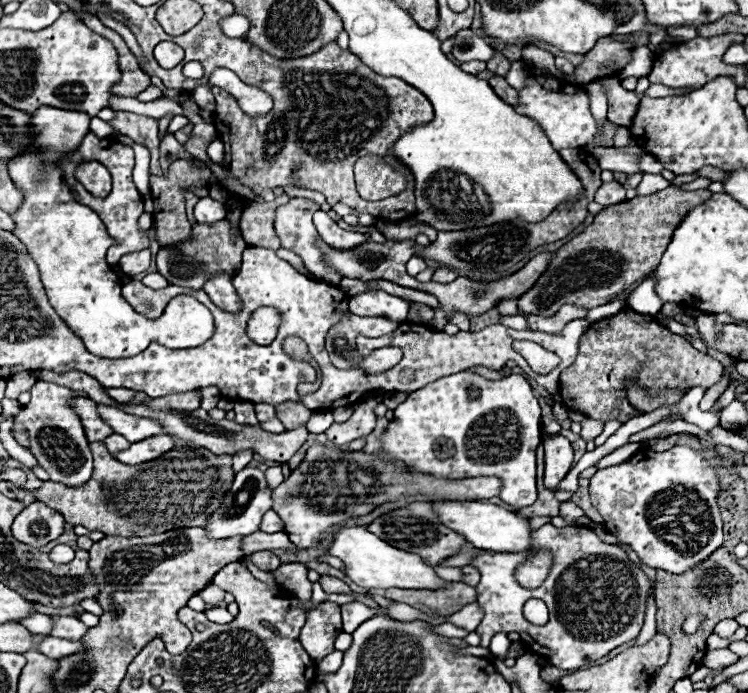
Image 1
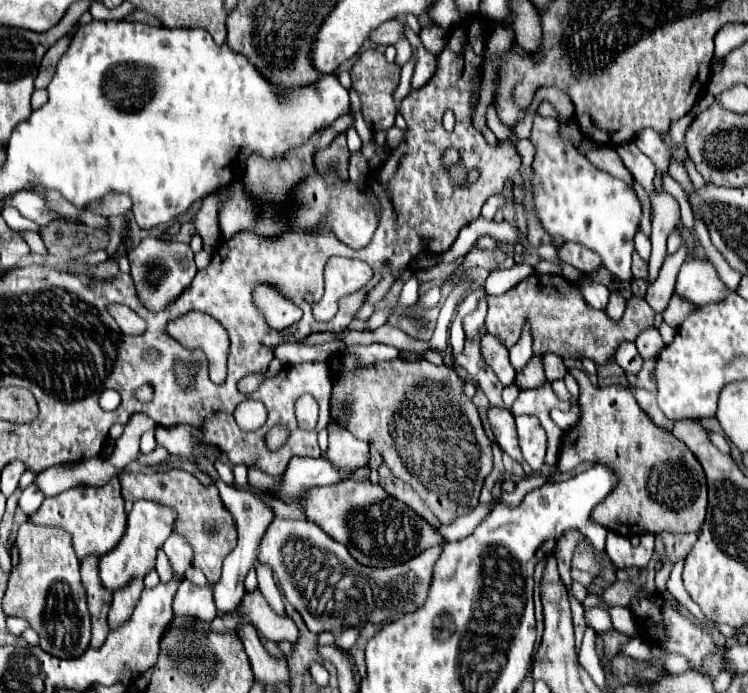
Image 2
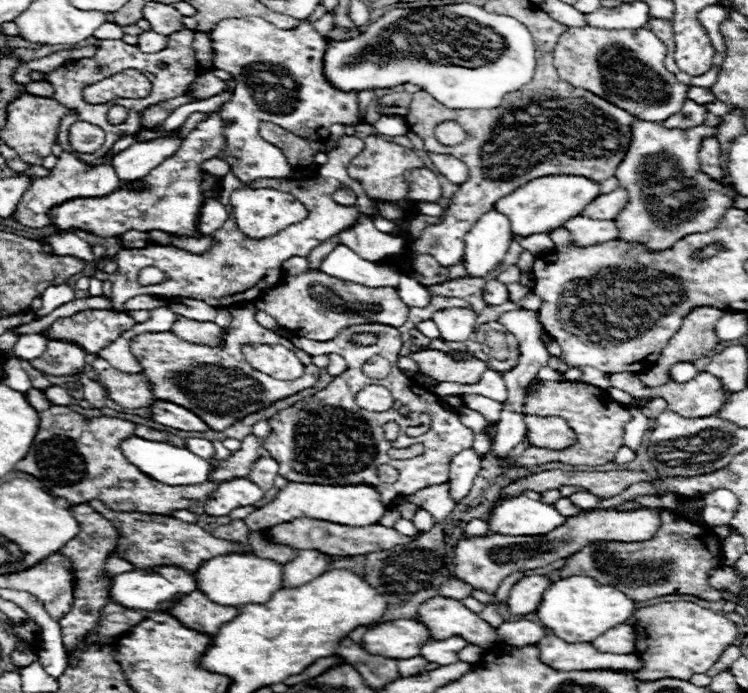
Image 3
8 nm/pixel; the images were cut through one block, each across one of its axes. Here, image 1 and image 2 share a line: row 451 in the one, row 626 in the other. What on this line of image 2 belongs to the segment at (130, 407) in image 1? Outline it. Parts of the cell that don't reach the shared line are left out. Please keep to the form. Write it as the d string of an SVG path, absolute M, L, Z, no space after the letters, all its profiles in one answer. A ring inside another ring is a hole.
M260 590L244 594L244 598L240 600L240 606L234 612L218 614L210 622L210 628L218 634L224 634L224 632L238 630L244 624L254 626L262 636L274 642L280 642L280 640L296 642L300 636L294 620L288 614L284 616L276 614Z

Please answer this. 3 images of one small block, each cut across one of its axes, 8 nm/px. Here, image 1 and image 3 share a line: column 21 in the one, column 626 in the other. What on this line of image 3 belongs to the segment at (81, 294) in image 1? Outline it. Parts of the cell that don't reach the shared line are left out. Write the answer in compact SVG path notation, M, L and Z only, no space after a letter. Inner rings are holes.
M638 120L632 126L632 142L630 148L616 168L616 178L622 188L626 188L630 202L616 216L616 226L620 230L622 240L636 240L646 244L650 250L666 250L682 236L692 232L708 232L714 230L728 206L732 206L732 198L726 194L728 190L708 178L698 164L698 148L706 136L716 136L718 126L696 126L690 130L668 130L656 122Z

